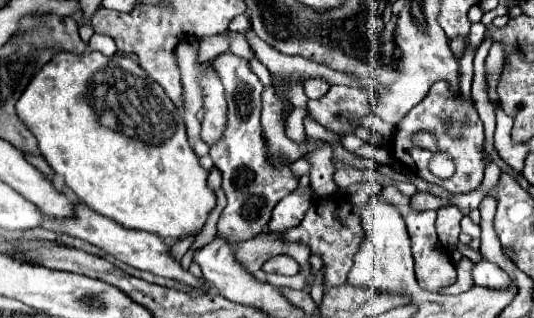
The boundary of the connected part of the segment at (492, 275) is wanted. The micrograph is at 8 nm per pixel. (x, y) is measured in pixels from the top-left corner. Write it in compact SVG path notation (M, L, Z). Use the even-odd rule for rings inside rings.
M481 257L481 261L475 263L473 267L473 279L477 285L489 287L489 289L507 289L509 275L499 265Z

